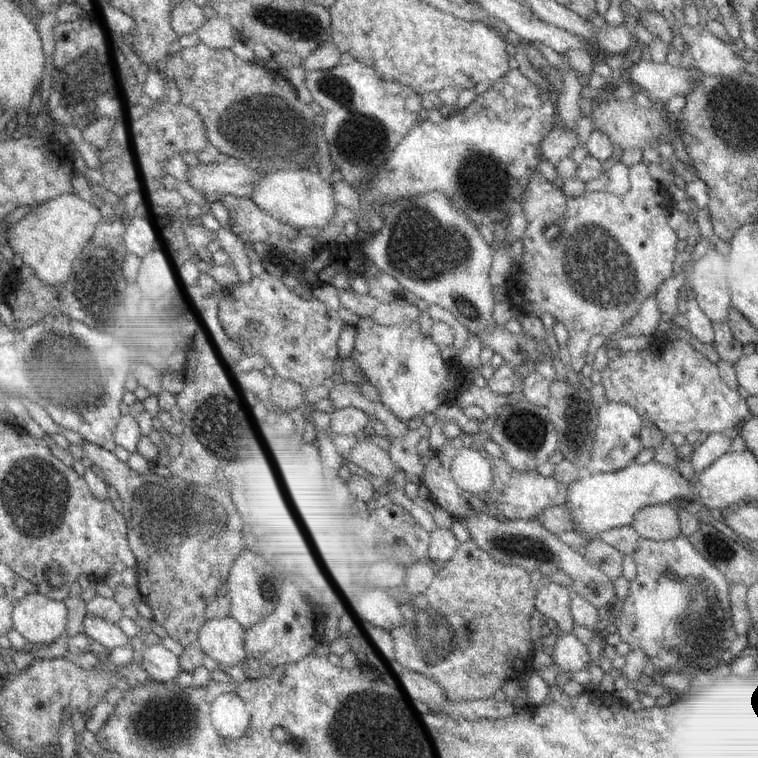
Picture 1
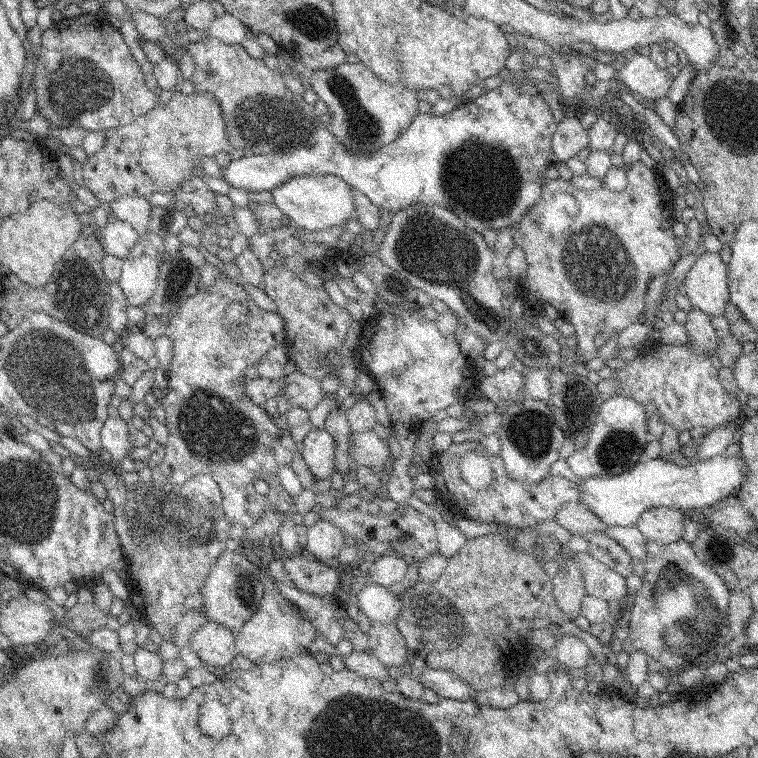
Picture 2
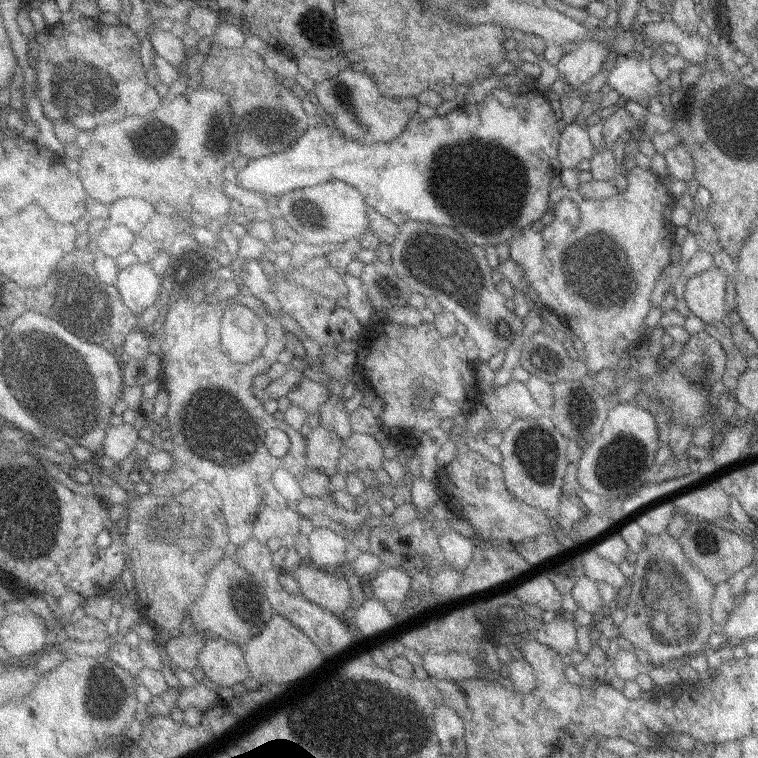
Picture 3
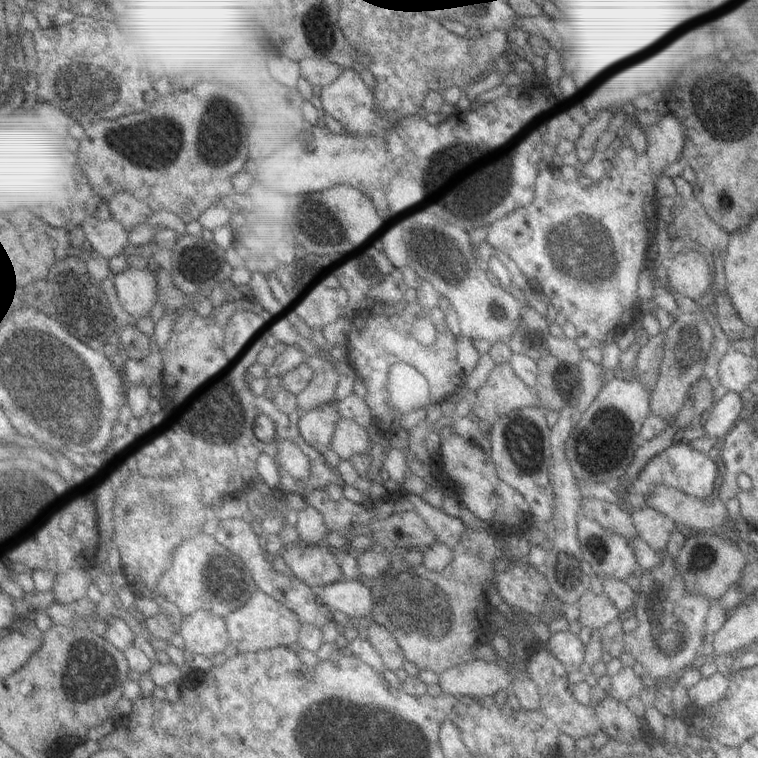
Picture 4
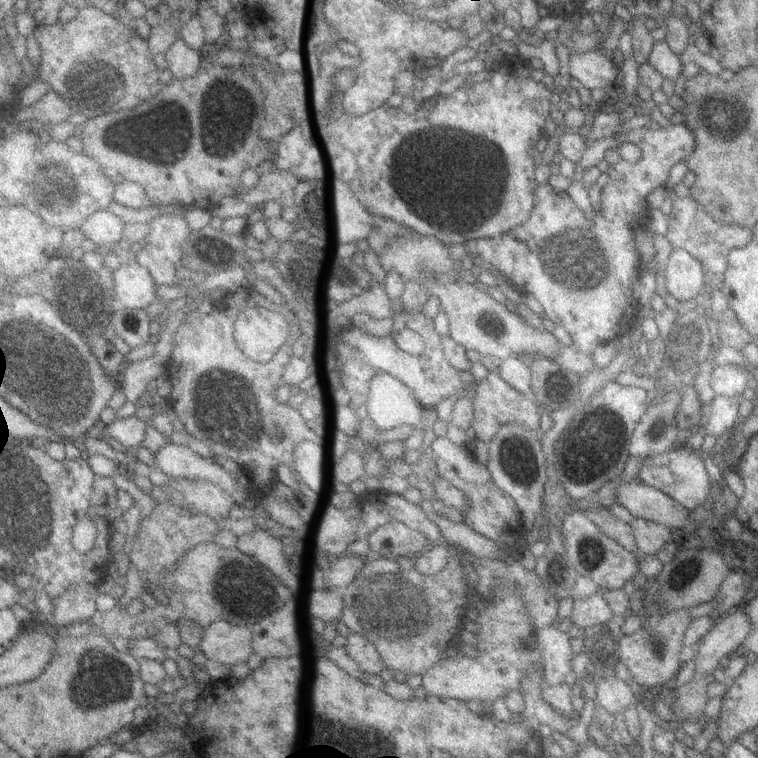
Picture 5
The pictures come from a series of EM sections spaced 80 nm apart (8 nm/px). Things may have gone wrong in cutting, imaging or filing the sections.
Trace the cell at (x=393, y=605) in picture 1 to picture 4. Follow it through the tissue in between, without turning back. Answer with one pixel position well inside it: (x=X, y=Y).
(x=352, y=597)

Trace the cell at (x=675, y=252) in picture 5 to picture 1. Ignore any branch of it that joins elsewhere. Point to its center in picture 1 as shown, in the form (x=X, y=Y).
(x=708, y=277)

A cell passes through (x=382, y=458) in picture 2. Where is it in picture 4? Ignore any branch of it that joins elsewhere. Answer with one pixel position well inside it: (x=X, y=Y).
(x=351, y=438)

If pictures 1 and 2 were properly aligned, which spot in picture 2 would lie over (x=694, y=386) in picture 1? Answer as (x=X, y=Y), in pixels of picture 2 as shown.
(x=697, y=385)

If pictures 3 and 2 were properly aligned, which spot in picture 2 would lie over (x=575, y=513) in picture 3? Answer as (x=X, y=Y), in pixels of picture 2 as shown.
(x=567, y=498)

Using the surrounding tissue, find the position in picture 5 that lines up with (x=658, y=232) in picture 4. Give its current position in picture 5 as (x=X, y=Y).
(x=658, y=240)

